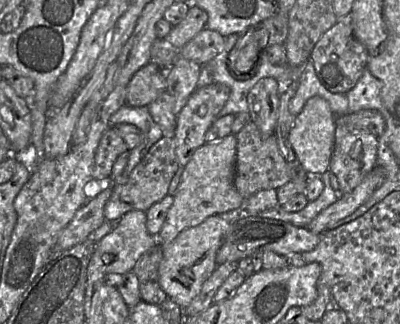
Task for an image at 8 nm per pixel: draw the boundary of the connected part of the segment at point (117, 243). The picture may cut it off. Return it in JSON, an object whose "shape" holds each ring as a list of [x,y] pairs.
{"shape":[[[133,209],[96,243],[95,249],[100,254],[113,255],[113,261],[103,266],[103,274],[124,275],[131,272],[141,256],[156,246],[157,237],[149,234],[146,223],[146,212]]]}

